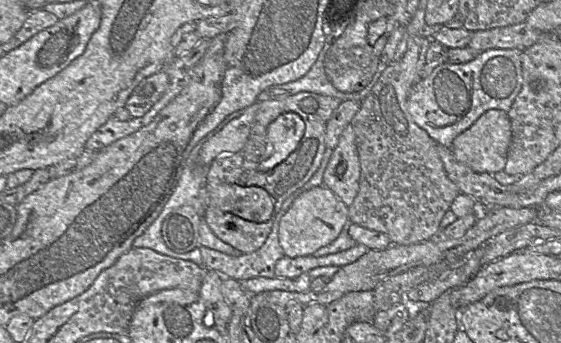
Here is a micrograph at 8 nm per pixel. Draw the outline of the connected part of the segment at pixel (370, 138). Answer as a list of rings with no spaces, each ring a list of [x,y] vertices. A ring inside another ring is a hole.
[[[411,35],[402,59],[390,63],[381,73],[369,94],[361,101],[352,125],[356,135],[356,147],[360,162],[359,191],[353,203],[348,206],[348,217],[352,223],[386,234],[393,245],[416,244],[434,237],[441,220],[450,209],[453,200],[460,193],[458,187],[448,178],[443,162],[437,152],[437,142],[412,119],[408,108],[408,95],[412,87],[421,80],[420,72],[426,61],[430,38]]]

